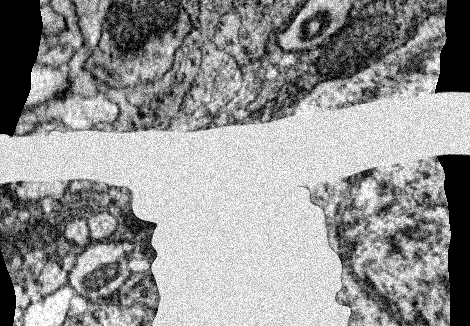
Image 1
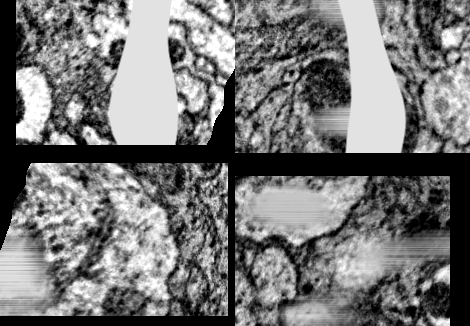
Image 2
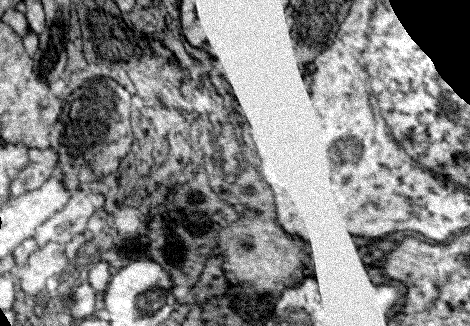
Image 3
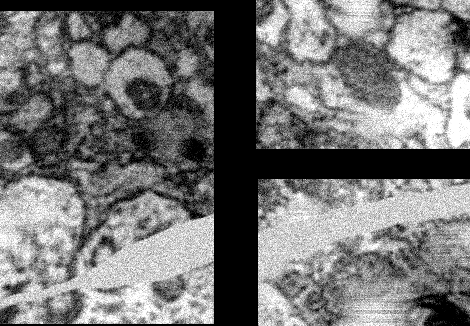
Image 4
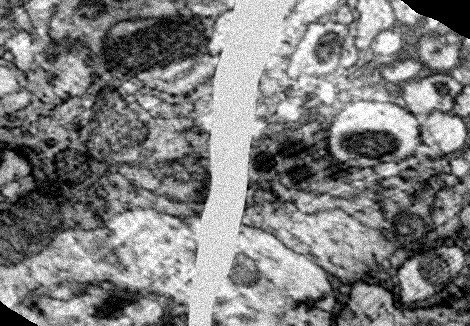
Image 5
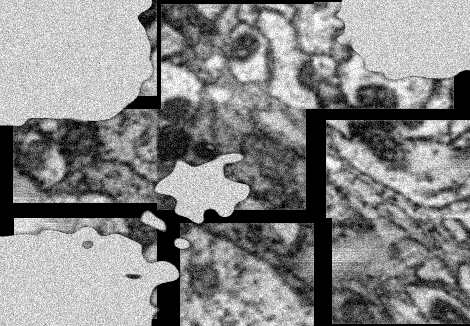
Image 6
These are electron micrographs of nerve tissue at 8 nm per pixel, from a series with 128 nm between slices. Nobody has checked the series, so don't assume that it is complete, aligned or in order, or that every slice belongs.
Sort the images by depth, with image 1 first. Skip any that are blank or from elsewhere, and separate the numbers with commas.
1, 3, 2, 5, 4, 6

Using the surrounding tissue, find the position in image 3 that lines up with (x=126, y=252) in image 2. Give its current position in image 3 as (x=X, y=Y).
(x=364, y=99)

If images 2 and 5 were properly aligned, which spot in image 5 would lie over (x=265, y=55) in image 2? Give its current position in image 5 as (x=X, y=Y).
(x=113, y=106)

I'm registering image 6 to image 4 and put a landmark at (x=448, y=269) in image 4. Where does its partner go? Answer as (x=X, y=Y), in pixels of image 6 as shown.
(x=440, y=236)

